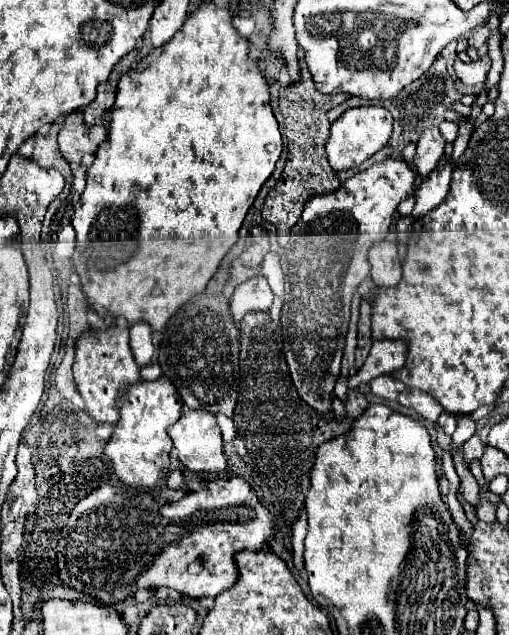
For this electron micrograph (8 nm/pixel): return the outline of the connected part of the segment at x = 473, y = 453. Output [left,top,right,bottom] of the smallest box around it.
[462,435,486,463]

